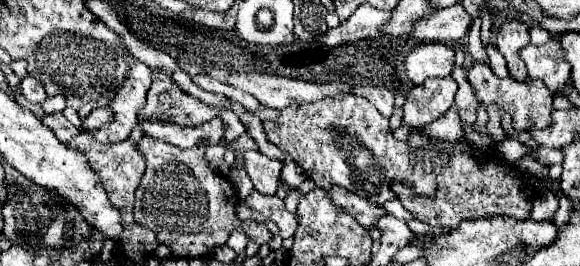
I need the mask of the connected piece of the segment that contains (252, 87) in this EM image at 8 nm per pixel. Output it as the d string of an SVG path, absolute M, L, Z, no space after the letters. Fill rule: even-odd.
M232 73L226 81L252 97L256 97L264 107L284 109L288 103L310 103L328 95L350 93L346 83L308 83L298 79L286 79L280 75L258 75L258 73Z

